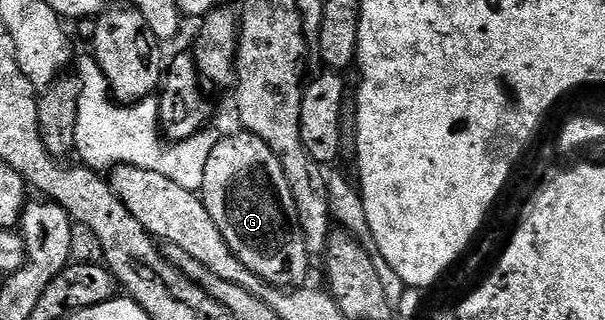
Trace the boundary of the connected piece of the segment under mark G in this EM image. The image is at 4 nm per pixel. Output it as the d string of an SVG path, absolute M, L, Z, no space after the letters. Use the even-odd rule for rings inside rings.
M241 130L239 134L224 135L213 149L202 188L206 209L226 245L250 273L275 287L303 287L309 282L310 256L290 181L282 173L282 161L266 141L249 131Z

